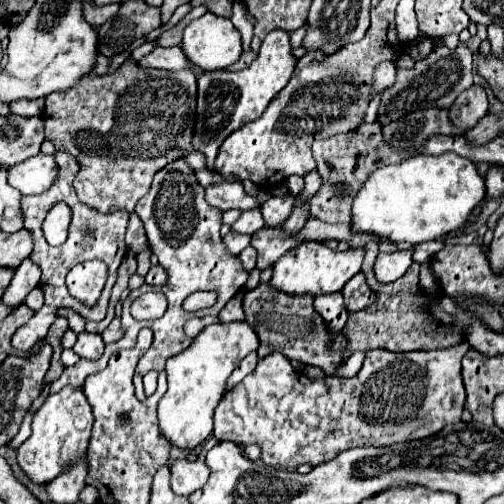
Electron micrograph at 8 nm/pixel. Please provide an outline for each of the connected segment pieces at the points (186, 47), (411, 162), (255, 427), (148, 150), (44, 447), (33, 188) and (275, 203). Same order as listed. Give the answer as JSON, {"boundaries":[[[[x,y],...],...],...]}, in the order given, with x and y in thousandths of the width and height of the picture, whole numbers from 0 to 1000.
{"boundaries":[[[[409,26],[397,38],[385,38],[369,58],[365,73],[357,85],[365,109],[373,113],[381,133],[405,137],[405,141],[437,141],[468,125],[480,109],[480,89],[476,89],[476,65],[464,58],[456,38],[433,34],[425,26]]],[[[905,304],[881,308],[825,308],[790,327],[766,327],[746,335],[738,351],[718,367],[706,399],[698,403],[698,462],[738,462],[754,482],[837,482],[881,470],[889,458],[925,442],[933,419],[952,407],[964,387],[960,355],[944,343],[944,327]]],[[[925,677],[869,696],[774,700],[762,692],[742,692],[726,700],[722,724],[706,748],[671,752],[647,744],[623,756],[583,736],[560,700],[536,700],[532,708],[516,712],[508,732],[433,800],[425,819],[425,867],[433,875],[464,875],[472,883],[508,879],[520,891],[516,911],[528,923],[560,931],[587,931],[599,919],[623,927],[698,887],[766,887],[778,879],[853,867],[885,843],[913,835],[925,792],[913,744],[913,712],[921,700],[929,700],[929,692],[933,685]]],[[[250,121],[222,149],[183,149],[159,157],[159,169],[115,181],[91,192],[87,244],[91,276],[107,284],[111,300],[147,308],[159,323],[159,343],[147,351],[147,375],[163,403],[198,423],[226,423],[238,415],[266,419],[266,407],[298,375],[302,351],[329,323],[381,300],[381,228],[369,228],[373,212],[389,212],[389,149],[381,137],[361,141],[313,141],[282,137],[266,121]]],[[[127,768],[111,784],[95,784],[87,804],[67,819],[63,867],[32,891],[32,915],[60,954],[91,962],[119,938],[135,935],[159,907],[171,903],[179,855],[183,855],[183,812],[163,780],[163,772]]],[[[75,304],[40,327],[24,327],[16,335],[16,363],[32,371],[44,387],[75,387],[87,383],[103,359],[111,355],[111,319],[99,308]]],[[[579,387],[536,391],[528,403],[520,403],[516,419],[524,431],[524,446],[528,450],[560,450],[579,419],[579,403],[583,403]]]]}

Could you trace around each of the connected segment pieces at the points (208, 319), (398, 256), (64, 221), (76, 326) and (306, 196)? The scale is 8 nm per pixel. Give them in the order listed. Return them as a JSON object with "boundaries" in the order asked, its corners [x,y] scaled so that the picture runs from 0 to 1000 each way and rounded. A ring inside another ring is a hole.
{"boundaries":[[[[407,627],[397,633],[397,629],[381,629],[377,637],[365,645],[365,657],[369,657],[369,665],[373,669],[389,669],[405,649],[413,649],[413,645],[421,645],[421,641],[433,641],[431,627]]],[[[786,498],[758,510],[746,510],[742,546],[754,562],[778,562],[794,554],[817,522],[817,498]]],[[[107,407],[95,419],[83,446],[93,482],[101,488],[127,482],[127,474],[135,466],[135,446],[139,446],[139,415],[131,407]]],[[[119,613],[119,625],[135,629],[135,637],[139,637],[139,653],[143,653],[151,665],[159,665],[159,661],[167,657],[171,637],[167,637],[155,621],[147,621],[147,617],[139,617],[139,613]]],[[[623,335],[603,349],[603,359],[603,379],[597,379],[595,387],[599,389],[601,399],[611,399],[635,375],[639,357],[629,335]]]]}

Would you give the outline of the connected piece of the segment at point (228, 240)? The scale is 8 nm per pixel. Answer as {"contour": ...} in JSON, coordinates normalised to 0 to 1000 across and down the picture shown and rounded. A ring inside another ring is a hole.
{"contour":[[[456,458],[440,478],[444,478],[444,486],[448,486],[464,506],[472,506],[484,490],[496,486],[496,466],[480,466],[480,462]]]}

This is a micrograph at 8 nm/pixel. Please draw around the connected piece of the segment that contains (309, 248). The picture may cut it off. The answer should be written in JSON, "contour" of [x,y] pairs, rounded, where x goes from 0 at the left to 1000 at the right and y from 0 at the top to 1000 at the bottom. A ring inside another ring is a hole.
{"contour":[[[631,478],[599,482],[544,526],[536,565],[571,585],[607,585],[607,581],[619,589],[655,585],[675,577],[683,562],[714,538],[718,514],[722,514],[722,494],[690,494],[675,502],[675,498],[651,494],[643,482],[631,482]]]}

